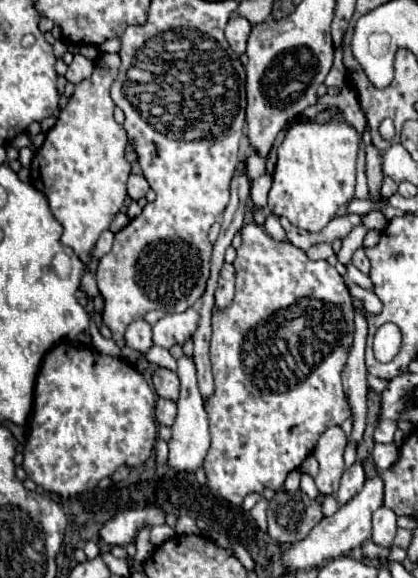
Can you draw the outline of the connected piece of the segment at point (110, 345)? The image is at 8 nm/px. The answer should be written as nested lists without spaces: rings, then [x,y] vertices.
[[[91,323],[89,335],[91,335],[91,345],[93,345],[93,349],[95,349],[97,353],[101,353],[101,355],[109,355],[109,357],[121,357],[121,349],[115,345],[115,341],[105,339],[105,337],[97,331],[95,323]]]

